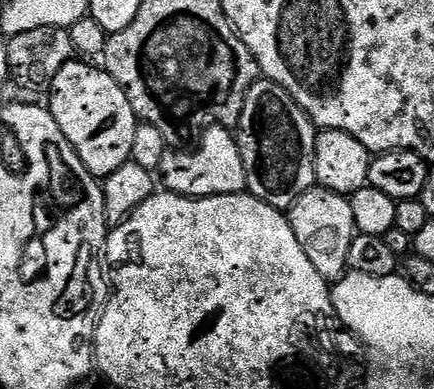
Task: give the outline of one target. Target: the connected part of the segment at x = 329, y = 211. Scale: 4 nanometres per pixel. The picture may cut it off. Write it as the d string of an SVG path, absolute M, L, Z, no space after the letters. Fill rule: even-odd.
M315 185L299 201L289 206L287 218L295 238L299 240L299 246L311 265L326 281L336 281L346 274L349 262L347 253L351 253L351 241L358 234L355 225L355 213L351 213L348 195L340 195L326 187Z

